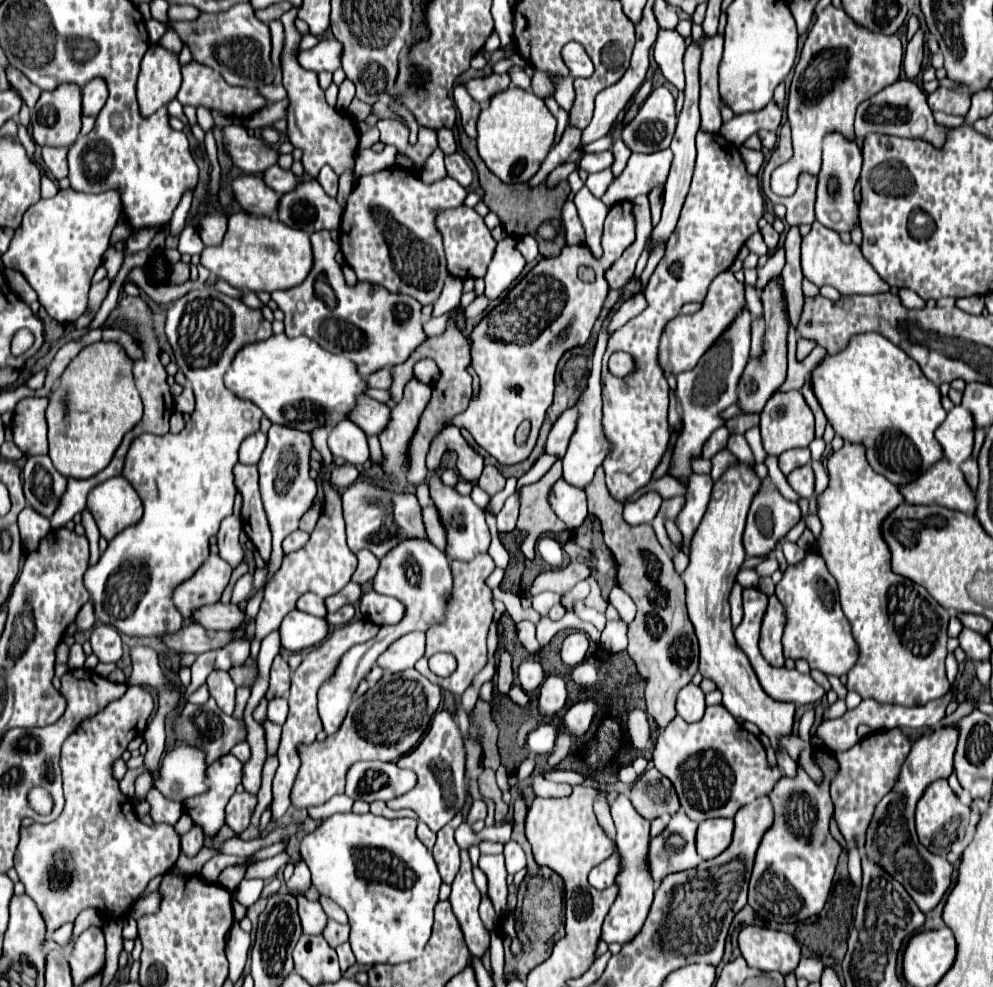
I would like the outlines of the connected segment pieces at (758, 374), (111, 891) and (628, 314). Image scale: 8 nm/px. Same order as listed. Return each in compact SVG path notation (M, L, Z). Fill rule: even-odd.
M770 281L766 289L762 291L760 299L764 305L764 319L766 319L766 333L764 333L764 347L762 347L762 357L750 359L740 383L738 383L738 401L736 405L746 413L746 415L760 415L764 409L766 401L782 387L786 379L786 319L782 311L782 289L778 287L776 281Z
M128 685L122 699L88 717L62 745L60 769L66 797L62 815L48 825L34 823L20 829L14 869L20 883L24 883L26 895L36 901L48 933L74 921L86 907L102 911L108 919L128 917L148 881L176 865L180 835L166 823L140 823L132 799L120 793L118 781L112 777L114 759L122 757L138 731L146 729L152 711L154 699L150 691L140 685ZM58 859L66 861L66 877L70 877L66 885L50 881L50 869Z
M638 293L638 295L634 295L632 299L628 299L628 301L624 301L622 303L622 307L610 317L610 325L608 325L608 333L612 335L616 329L620 329L628 319L632 319L634 315L638 315L640 311L644 311L644 307L646 307L646 301L644 301L644 297L642 297L642 293Z

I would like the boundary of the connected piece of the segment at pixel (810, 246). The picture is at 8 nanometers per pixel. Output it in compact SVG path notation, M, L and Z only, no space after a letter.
M818 221L812 225L810 233L802 239L802 271L814 285L830 285L842 295L856 295L866 291L866 259L860 247L854 243L844 243L838 233L826 229Z

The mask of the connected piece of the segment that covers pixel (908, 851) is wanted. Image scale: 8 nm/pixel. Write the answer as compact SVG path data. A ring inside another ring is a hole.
M954 725L946 729L936 729L930 735L918 739L900 769L900 777L894 783L894 789L890 789L890 793L882 797L882 801L876 805L874 817L866 829L866 857L870 857L870 861L886 869L886 873L890 873L898 883L902 883L922 913L934 909L950 887L952 865L944 857L930 853L922 843L918 843L914 829L914 809L928 785L938 779L948 779L952 775L952 755L956 749L956 741L958 731ZM874 849L878 853L874 853Z

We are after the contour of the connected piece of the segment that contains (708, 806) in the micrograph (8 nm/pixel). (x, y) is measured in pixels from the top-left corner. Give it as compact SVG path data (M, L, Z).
M722 705L706 707L704 717L696 723L674 717L658 735L652 763L672 781L682 811L696 823L712 817L734 817L740 807L766 795L784 775L780 767L770 769L760 741L742 731L738 721Z

